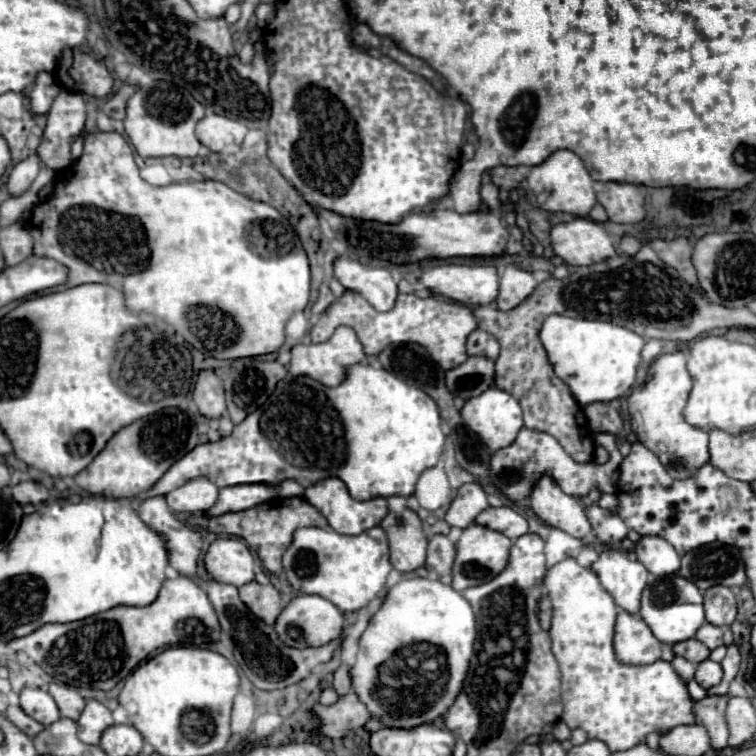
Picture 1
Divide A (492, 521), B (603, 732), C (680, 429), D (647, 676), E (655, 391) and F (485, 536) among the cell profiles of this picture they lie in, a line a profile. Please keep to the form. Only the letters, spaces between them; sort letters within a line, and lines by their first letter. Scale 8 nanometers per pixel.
A
B D
C E
F

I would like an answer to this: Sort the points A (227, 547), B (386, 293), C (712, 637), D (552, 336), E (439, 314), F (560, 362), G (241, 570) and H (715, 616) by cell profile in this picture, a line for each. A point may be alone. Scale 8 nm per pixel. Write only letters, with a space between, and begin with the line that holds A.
A G
B
C
D F
E
H

